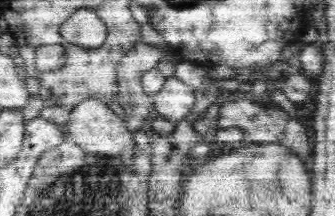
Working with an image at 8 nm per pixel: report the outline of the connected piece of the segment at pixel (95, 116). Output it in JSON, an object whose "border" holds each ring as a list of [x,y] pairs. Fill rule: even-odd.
{"border":[[[87,101],[75,106],[70,113],[69,135],[71,141],[75,142],[87,154],[101,155],[103,157],[114,157],[127,167],[133,165],[135,157],[134,135],[121,119],[107,105],[99,101]]]}

